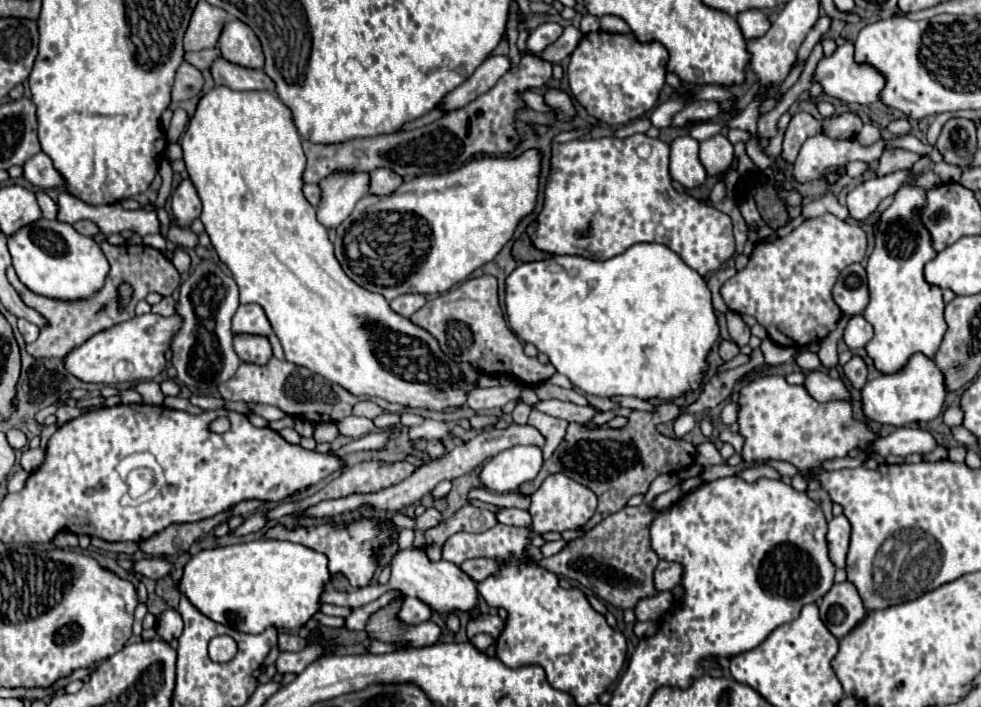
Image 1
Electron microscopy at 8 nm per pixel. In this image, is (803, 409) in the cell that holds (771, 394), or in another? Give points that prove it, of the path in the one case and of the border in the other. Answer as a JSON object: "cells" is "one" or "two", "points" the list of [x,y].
{"cells":"one","points":[[800,409]]}

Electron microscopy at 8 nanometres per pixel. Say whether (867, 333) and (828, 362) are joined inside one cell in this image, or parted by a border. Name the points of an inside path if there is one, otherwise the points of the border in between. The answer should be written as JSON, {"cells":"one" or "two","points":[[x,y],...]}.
{"cells":"two","points":[[841,343],[842,336],[844,335],[846,326],[854,316]]}

